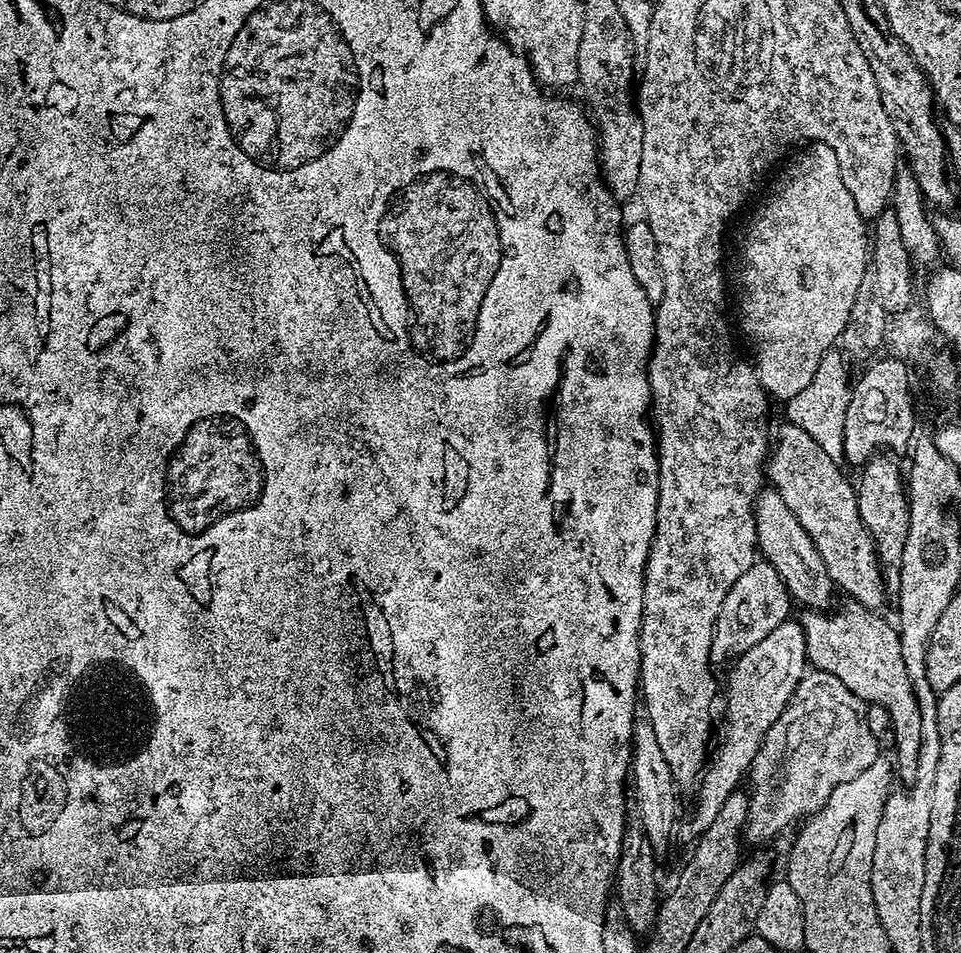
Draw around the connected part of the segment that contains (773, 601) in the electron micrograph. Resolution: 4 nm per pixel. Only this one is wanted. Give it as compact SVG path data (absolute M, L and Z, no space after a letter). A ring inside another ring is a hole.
M764 558L757 559L755 564L730 586L726 598L720 607L720 616L716 620L716 632L712 635L712 658L720 662L729 656L735 658L758 646L770 630L780 626L789 619L790 608L794 606L793 599L774 566Z

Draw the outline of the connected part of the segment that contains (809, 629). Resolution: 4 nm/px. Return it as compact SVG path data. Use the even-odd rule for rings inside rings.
M844 602L840 609L805 611L802 616L808 662L815 671L834 674L865 705L880 704L889 712L892 731L896 735L894 764L909 778L917 775L920 767L921 745L924 739L925 713L912 686L912 679L902 656L902 642L897 625L880 617L879 611L855 602Z

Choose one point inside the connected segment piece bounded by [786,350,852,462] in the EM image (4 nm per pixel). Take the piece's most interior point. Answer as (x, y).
(821, 409)

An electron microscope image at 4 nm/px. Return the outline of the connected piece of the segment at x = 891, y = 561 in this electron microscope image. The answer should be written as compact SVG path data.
M884 452L873 455L863 465L860 484L858 480L856 489L859 513L862 514L863 524L876 544L881 563L896 568L900 566L905 554L910 530L910 510L904 472L901 472L893 460L895 459L891 455Z

